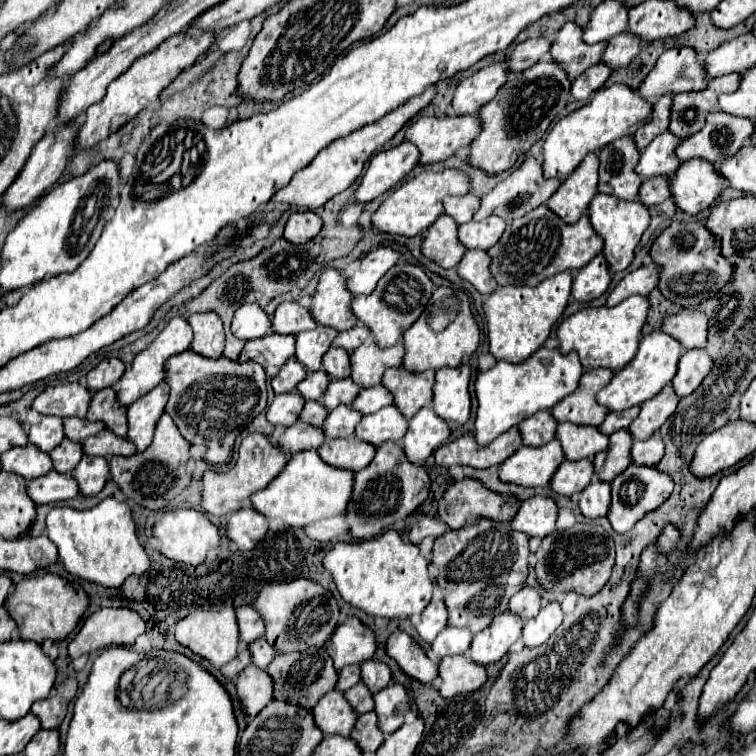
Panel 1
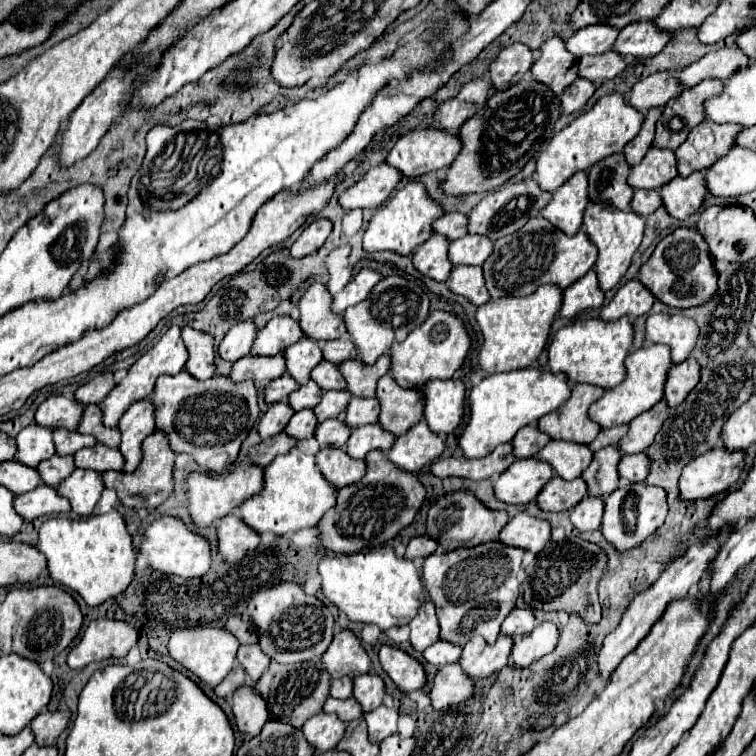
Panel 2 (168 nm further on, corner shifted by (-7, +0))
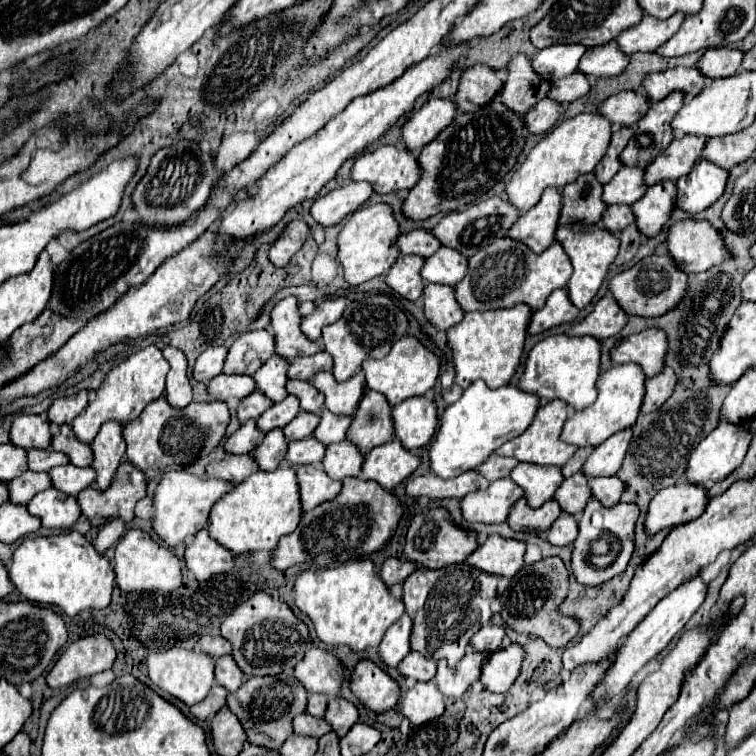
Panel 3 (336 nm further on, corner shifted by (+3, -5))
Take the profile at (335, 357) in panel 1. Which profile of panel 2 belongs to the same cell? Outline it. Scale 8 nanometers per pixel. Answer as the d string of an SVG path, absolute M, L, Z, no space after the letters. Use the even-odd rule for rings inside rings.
M324 360L312 370L312 380L322 390L344 390L346 388L344 378L340 378L338 366L332 364L332 362L324 362Z

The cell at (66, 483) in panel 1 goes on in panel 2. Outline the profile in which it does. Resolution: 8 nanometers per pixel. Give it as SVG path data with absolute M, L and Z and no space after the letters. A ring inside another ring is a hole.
M38 486L36 490L30 490L28 494L20 494L14 498L16 514L20 514L22 520L30 522L46 514L64 514L70 512L70 504L66 498L62 498L54 488L50 486Z

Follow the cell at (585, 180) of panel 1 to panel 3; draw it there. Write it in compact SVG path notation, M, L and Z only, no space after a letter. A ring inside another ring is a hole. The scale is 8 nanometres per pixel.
M546 189L538 205L522 213L508 235L512 239L524 241L534 253L542 253L556 241L560 209L562 193L558 189Z

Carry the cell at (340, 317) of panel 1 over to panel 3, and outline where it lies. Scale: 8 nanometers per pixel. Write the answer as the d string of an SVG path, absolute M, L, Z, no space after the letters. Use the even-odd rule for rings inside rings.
M288 295L286 299L278 301L272 309L272 327L276 335L276 353L294 359L296 355L314 355L320 351L318 341L308 339L302 329L302 315L298 309L298 299Z

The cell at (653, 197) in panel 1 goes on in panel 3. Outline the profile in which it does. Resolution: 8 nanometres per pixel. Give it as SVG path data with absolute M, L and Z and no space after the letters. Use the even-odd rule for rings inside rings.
M624 203L610 205L606 209L604 217L602 217L602 227L606 227L608 231L614 231L614 233L620 233L622 229L626 229L632 223L634 223L632 207L630 205L624 205Z

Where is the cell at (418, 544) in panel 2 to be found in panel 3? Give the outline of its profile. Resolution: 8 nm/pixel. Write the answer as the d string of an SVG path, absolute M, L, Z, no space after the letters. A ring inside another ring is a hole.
M390 557L390 559L386 559L386 563L380 569L380 577L384 579L384 583L388 587L392 587L400 579L406 579L414 569L418 569L418 565L408 561L408 559L404 559L404 557Z

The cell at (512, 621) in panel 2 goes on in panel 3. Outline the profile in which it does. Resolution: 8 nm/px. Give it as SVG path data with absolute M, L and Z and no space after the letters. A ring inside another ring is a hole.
M486 625L478 635L472 639L472 649L474 651L484 651L484 653L494 653L502 647L502 641L506 637L506 629L502 625Z

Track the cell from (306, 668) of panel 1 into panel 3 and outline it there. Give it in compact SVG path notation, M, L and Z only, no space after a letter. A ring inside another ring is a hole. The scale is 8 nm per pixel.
M292 673L250 677L238 691L228 695L228 707L242 721L242 727L246 729L250 743L264 745L270 749L280 749L286 737L294 731L292 719L306 711L308 703L306 695L308 693L304 685Z

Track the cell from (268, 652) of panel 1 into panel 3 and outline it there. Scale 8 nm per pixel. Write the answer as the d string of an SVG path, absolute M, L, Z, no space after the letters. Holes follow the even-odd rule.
M222 655L216 659L216 681L228 691L236 691L242 685L242 669L236 665L232 655Z

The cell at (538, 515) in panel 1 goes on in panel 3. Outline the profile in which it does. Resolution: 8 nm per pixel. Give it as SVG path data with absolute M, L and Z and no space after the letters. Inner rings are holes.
M492 535L468 557L468 561L486 573L512 577L524 565L524 553L526 553L524 541Z

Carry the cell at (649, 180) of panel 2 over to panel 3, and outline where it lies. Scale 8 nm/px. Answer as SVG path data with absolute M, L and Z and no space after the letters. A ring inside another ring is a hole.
M624 165L610 183L604 185L604 195L602 199L612 205L612 203L626 203L632 205L636 203L644 193L646 193L646 183L644 183L644 169L640 167L630 167Z

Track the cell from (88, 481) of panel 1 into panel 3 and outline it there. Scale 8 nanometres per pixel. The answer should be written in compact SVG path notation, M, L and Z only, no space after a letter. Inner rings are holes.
M54 487L34 495L26 507L32 515L42 519L44 527L72 527L80 517L78 499Z

